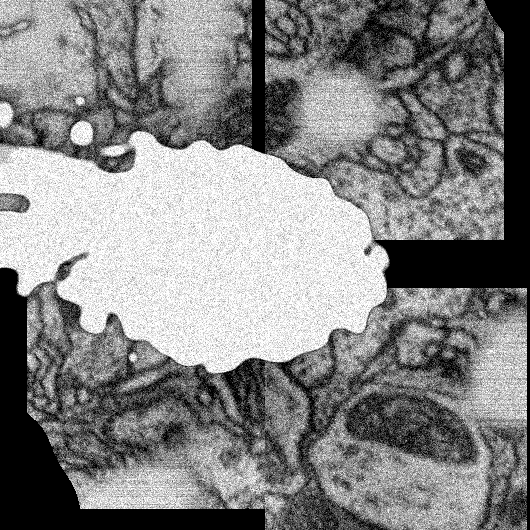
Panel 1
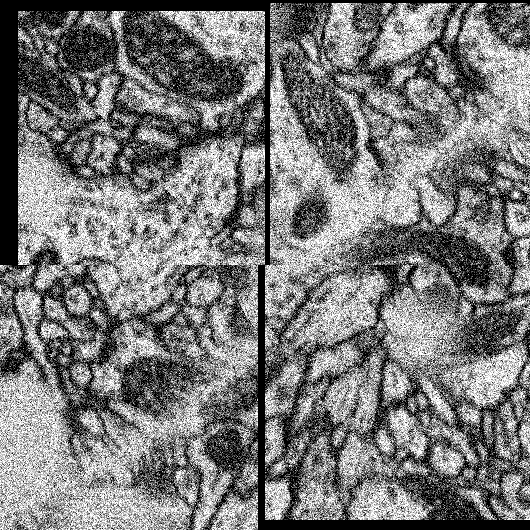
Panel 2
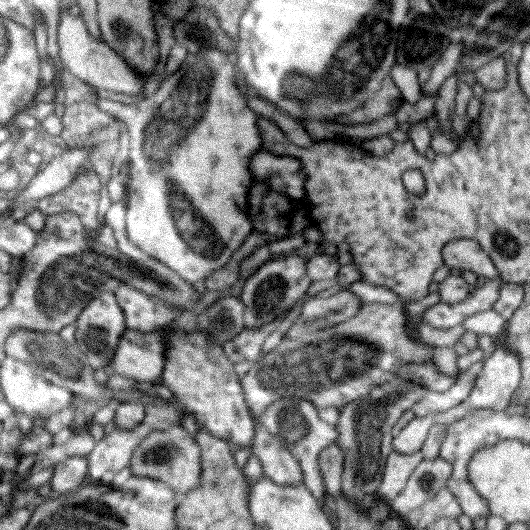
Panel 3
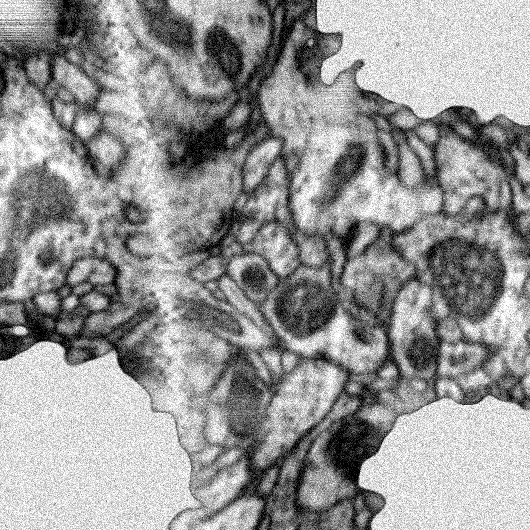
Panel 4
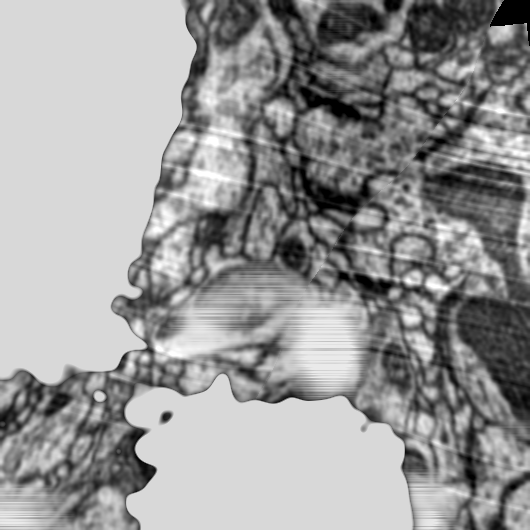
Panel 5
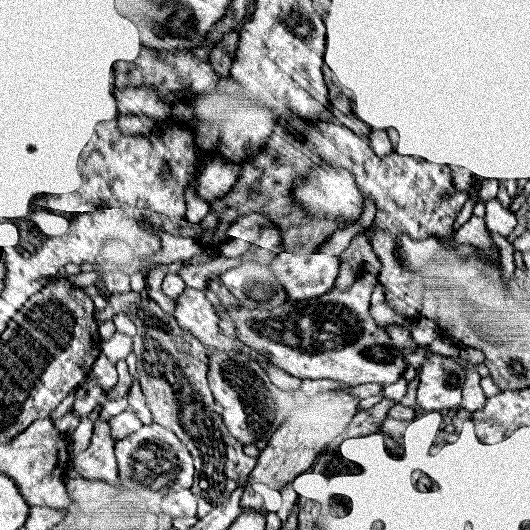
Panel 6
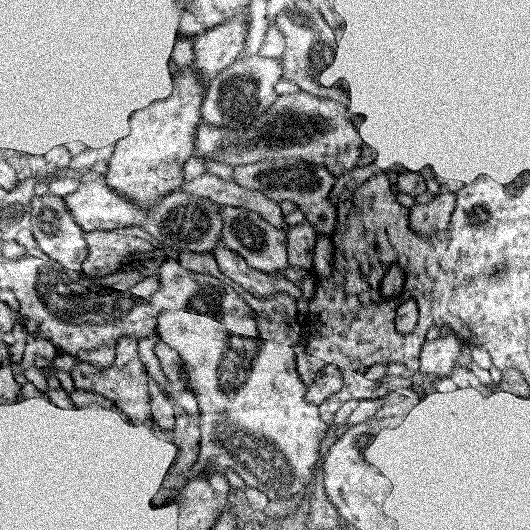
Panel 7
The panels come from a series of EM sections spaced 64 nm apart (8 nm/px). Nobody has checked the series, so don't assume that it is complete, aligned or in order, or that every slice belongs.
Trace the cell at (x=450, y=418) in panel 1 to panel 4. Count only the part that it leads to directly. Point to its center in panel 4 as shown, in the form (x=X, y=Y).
(x=211, y=31)

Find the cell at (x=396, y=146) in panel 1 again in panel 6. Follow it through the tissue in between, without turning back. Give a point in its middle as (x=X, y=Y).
(x=119, y=282)

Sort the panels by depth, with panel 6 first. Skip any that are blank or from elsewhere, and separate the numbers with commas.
6, 5, 4, 7, 3, 2, 1

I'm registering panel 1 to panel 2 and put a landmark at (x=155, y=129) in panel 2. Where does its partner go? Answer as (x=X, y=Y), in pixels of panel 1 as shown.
(x=415, y=360)

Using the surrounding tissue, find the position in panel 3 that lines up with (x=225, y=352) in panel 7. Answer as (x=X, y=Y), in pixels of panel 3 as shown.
(x=169, y=209)

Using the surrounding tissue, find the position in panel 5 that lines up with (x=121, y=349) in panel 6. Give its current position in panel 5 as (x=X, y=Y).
(x=418, y=347)

